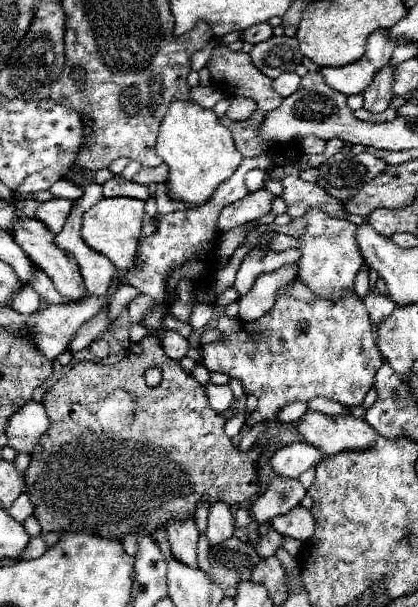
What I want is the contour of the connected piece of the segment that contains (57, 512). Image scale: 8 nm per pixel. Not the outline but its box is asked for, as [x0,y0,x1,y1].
[27,335,259,545]

